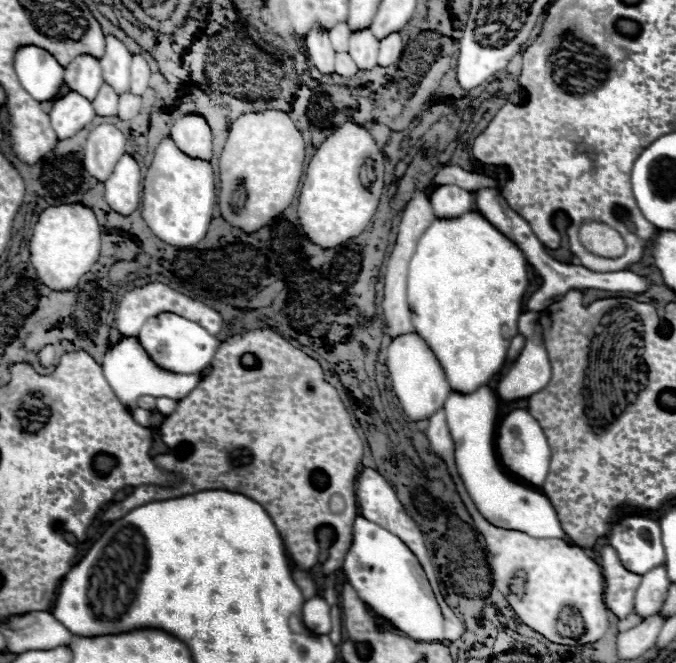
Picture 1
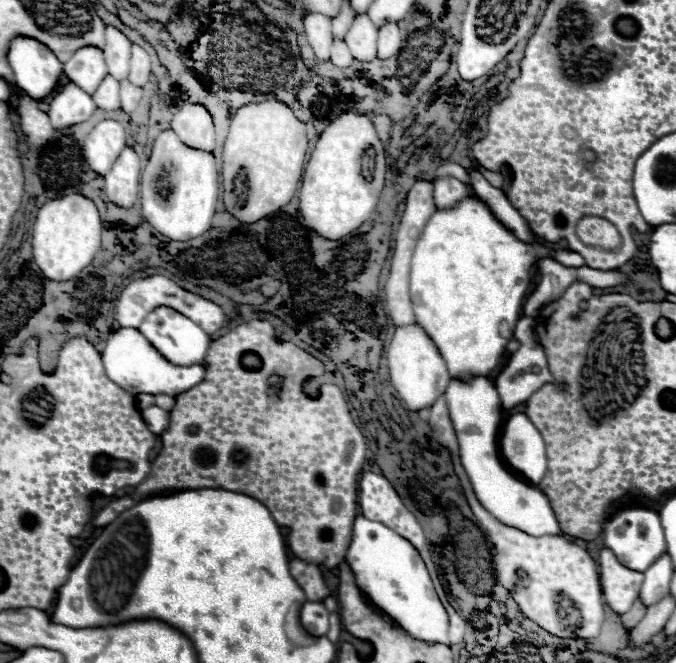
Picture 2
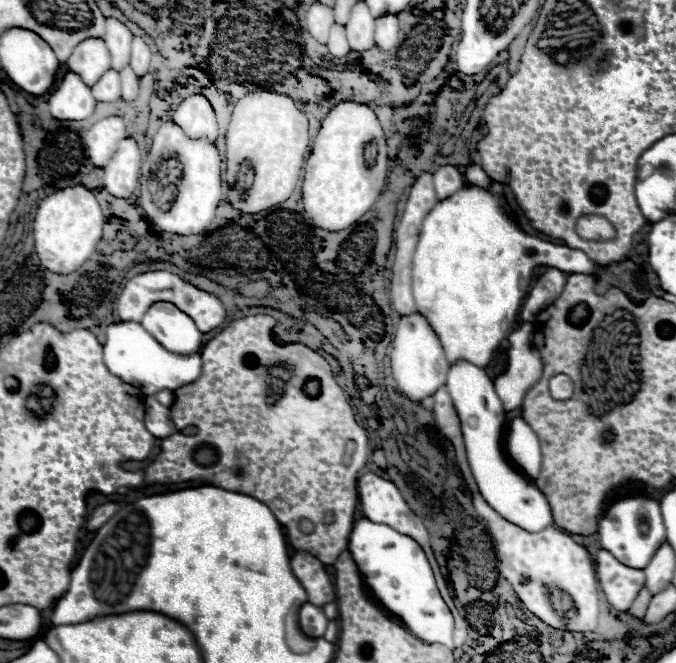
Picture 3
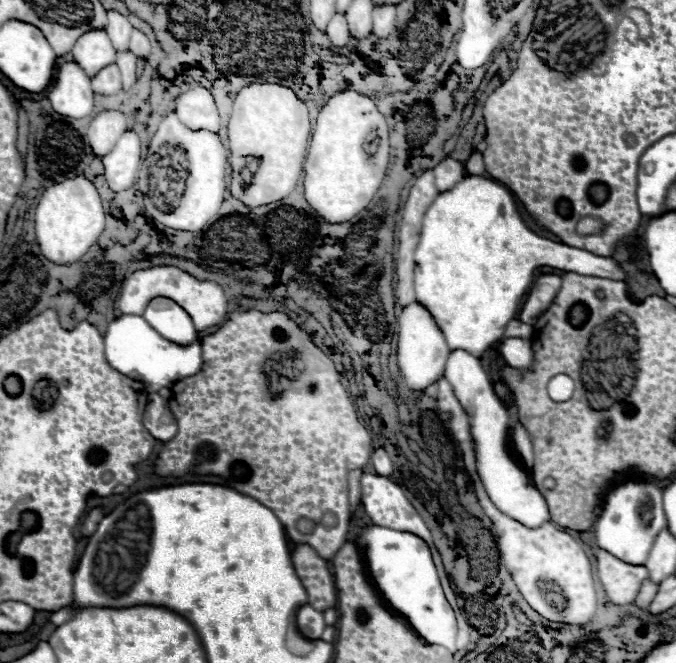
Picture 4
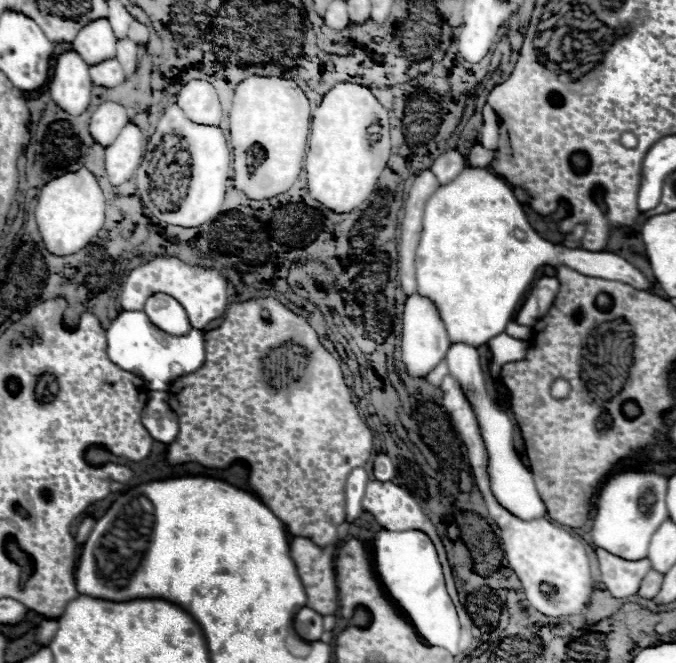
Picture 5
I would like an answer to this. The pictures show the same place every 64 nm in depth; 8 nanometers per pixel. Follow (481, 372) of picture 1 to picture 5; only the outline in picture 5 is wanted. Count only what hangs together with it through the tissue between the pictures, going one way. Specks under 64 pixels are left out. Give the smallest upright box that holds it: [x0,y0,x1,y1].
[416,168,654,346]

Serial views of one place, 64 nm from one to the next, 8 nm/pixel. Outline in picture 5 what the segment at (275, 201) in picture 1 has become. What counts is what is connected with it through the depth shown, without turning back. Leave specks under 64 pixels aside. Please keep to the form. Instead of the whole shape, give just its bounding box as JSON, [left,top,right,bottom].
[230,74,310,200]

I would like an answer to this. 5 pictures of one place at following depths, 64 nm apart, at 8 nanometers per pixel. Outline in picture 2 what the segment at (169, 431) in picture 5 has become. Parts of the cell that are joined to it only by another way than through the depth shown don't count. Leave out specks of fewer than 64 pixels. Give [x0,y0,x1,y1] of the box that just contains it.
[142,404,170,436]

